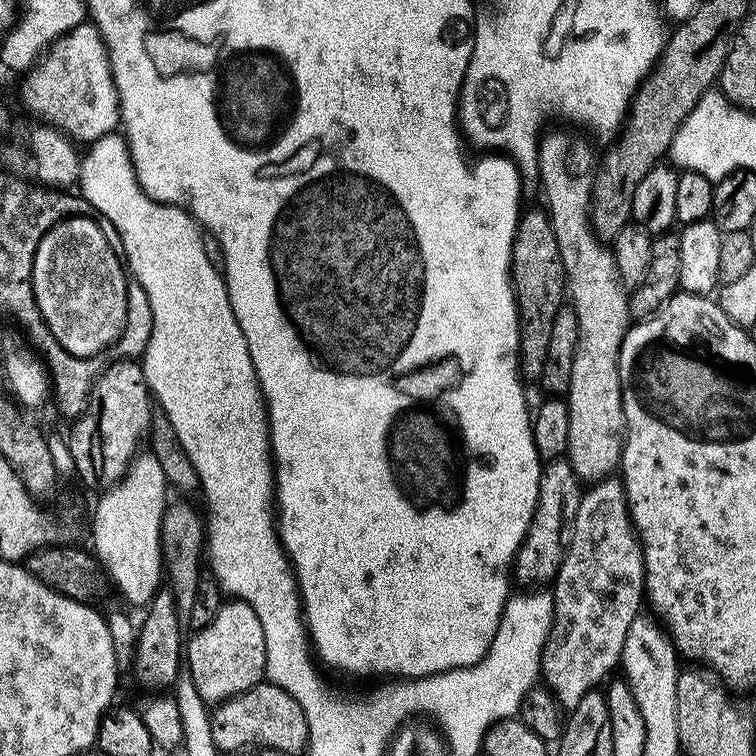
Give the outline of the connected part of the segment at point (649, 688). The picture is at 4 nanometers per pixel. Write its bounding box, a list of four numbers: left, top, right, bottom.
[620,614,682,748]

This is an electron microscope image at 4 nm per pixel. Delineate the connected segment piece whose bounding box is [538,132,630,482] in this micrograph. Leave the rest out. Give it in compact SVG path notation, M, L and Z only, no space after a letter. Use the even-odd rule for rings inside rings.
M552 132L543 137L540 142L540 158L538 161L538 178L544 182L544 196L548 199L546 211L549 220L552 221L554 238L558 238L558 250L562 254L564 263L564 275L566 277L566 292L570 297L570 306L578 314L578 346L574 354L574 370L570 370L570 386L566 393L566 403L568 406L568 451L566 458L574 466L574 470L580 475L581 481L599 482L605 478L611 477L612 472L617 471L618 465L622 460L622 445L626 435L626 425L624 422L624 403L622 402L622 386L620 385L620 347L624 341L624 335L627 334L630 327L630 317L628 314L629 293L625 285L620 283L620 272L616 269L616 258L613 249L609 247L598 235L592 225L592 177L596 175L598 167L597 157L592 157L592 148L580 136L571 136L568 132Z

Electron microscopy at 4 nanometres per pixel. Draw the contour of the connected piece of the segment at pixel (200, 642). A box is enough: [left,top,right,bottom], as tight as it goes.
[186,598,266,706]

